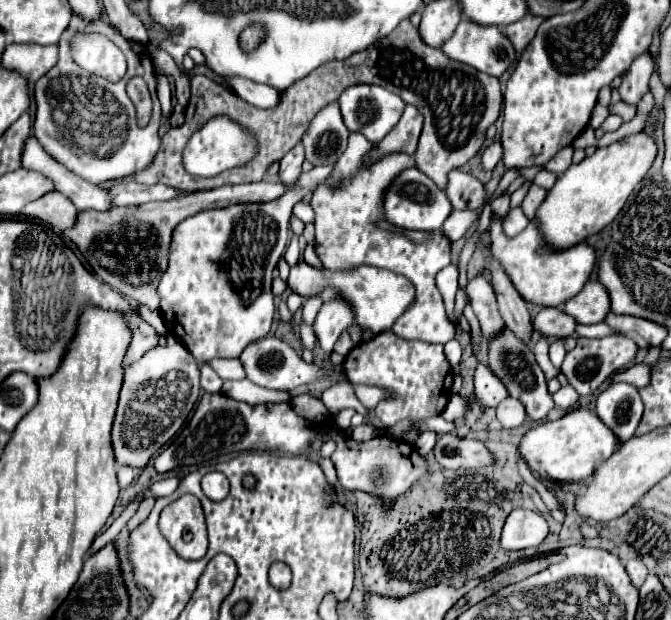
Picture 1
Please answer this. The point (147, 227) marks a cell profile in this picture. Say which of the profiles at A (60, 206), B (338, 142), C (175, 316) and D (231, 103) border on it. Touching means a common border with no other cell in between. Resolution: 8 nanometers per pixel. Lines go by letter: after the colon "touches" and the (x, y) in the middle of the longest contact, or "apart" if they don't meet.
A: touches (72, 223)
B: touches (304, 149)
C: touches (212, 209)
D: touches (196, 191)

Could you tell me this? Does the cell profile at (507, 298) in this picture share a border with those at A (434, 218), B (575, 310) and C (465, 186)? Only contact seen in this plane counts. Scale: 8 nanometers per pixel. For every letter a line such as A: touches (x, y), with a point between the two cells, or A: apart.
A: apart
B: apart
C: apart

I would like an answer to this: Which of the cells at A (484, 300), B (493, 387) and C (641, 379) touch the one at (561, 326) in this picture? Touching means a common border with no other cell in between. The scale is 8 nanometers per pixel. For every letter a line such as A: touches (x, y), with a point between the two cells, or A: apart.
A: apart
B: apart
C: apart

